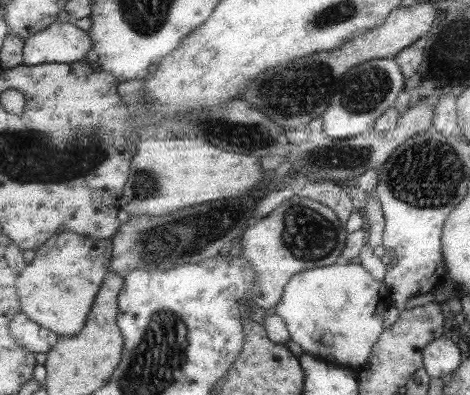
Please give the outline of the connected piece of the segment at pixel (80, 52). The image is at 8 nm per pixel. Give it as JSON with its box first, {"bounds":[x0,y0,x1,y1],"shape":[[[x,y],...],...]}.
{"bounds":[23,20,94,66],"shape":[[[74,20],[57,21],[25,41],[23,63],[34,66],[85,61],[94,45],[90,32],[83,31]]]}

